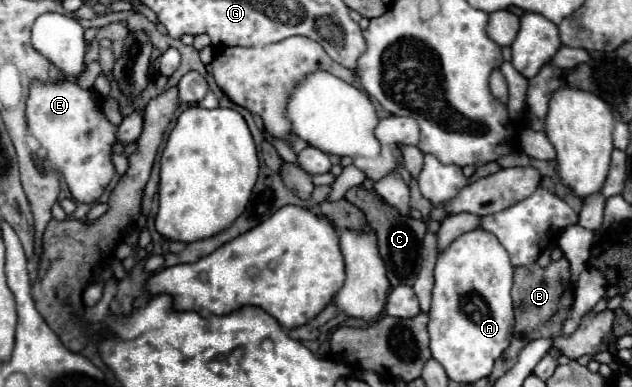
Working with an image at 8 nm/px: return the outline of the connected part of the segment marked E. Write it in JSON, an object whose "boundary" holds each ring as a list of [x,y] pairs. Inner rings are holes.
{"boundary":[[[63,80],[59,84],[31,84],[27,100],[27,126],[47,150],[47,156],[41,158],[39,166],[57,168],[77,202],[97,202],[115,174],[111,146],[115,144],[117,130],[107,122],[101,108],[95,102],[81,102],[81,88],[77,82]]]}

